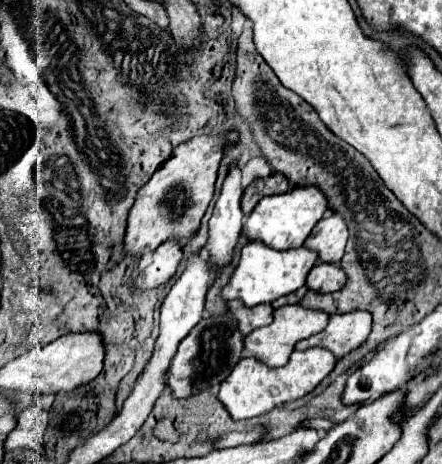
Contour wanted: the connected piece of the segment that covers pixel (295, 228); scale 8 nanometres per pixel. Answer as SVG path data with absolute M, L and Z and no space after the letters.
M295 186L293 190L277 196L267 196L263 198L251 216L245 222L245 234L249 240L259 240L265 242L267 246L275 250L289 250L289 248L299 248L305 238L311 234L313 226L323 218L327 212L327 196L321 192L317 186Z

